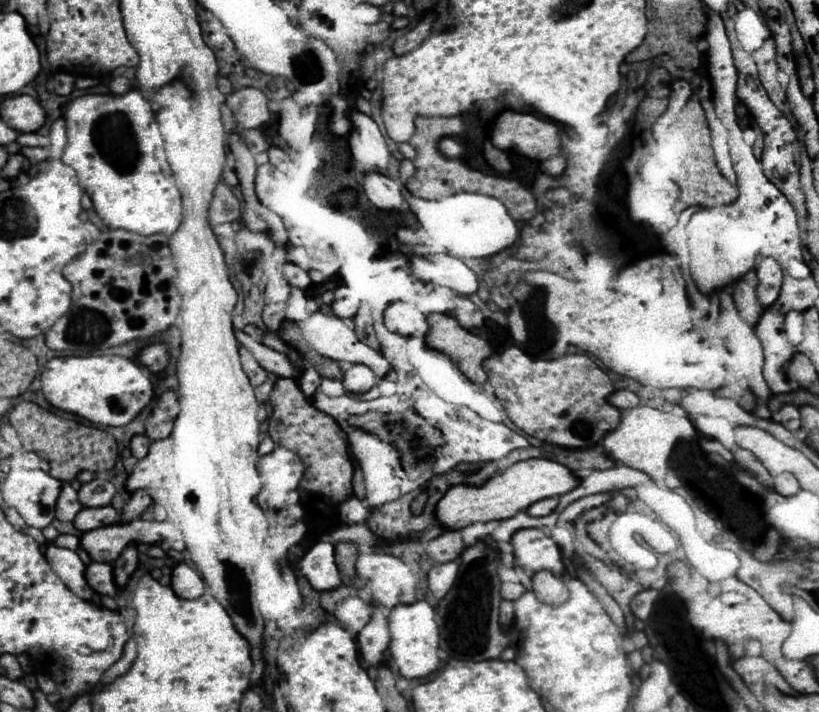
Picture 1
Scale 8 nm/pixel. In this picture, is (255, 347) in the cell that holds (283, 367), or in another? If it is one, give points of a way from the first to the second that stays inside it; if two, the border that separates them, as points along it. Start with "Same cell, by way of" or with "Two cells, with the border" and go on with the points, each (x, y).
Same cell, by way of (282, 362)

